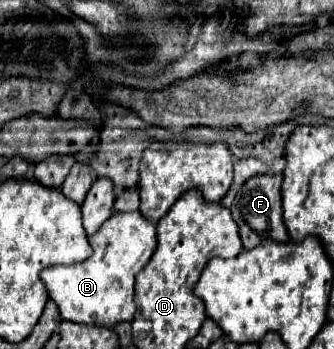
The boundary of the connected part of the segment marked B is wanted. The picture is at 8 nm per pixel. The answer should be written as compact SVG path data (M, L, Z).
M141 211L113 213L89 243L93 245L93 255L89 259L75 265L53 265L41 271L49 297L57 303L61 317L67 321L101 327L131 321L135 315L135 275L149 263L157 247L155 223Z

